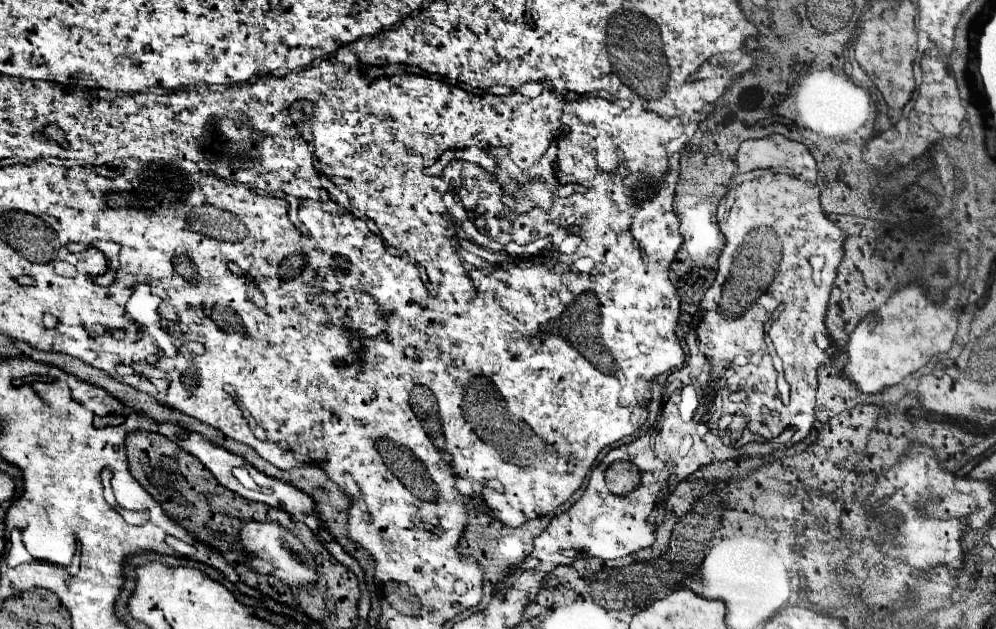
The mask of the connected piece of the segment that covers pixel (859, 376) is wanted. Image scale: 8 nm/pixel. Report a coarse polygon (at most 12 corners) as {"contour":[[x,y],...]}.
{"contour":[[960,286],[942,306],[898,290],[850,336],[848,376],[878,394],[948,352]]}

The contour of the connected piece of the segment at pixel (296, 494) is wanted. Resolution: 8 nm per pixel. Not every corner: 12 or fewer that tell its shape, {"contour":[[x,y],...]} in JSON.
{"contour":[[248,466],[252,480],[272,494],[252,492],[236,480],[236,494],[270,506],[318,530],[314,500],[294,486]]}

